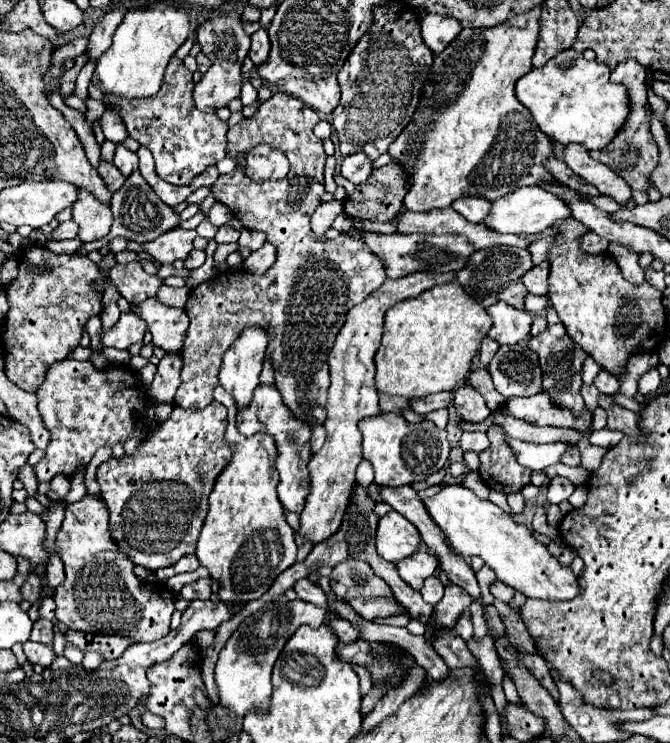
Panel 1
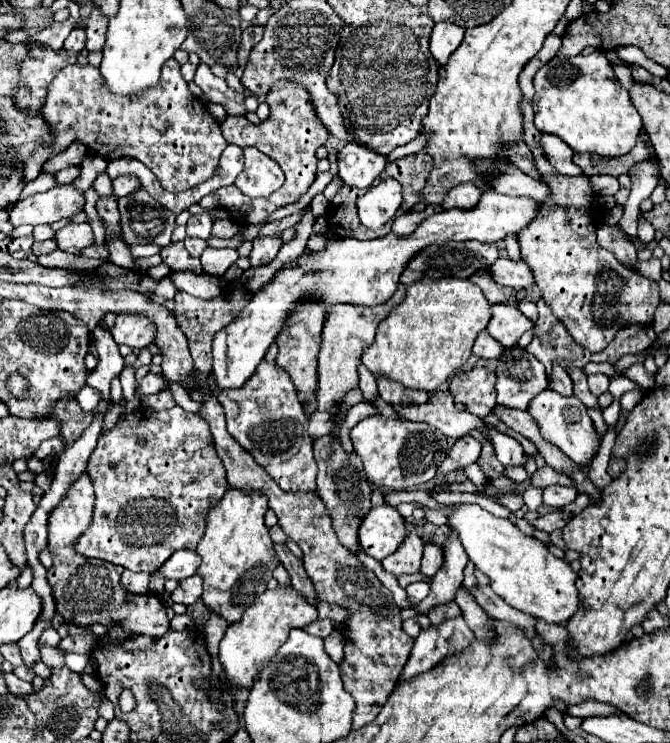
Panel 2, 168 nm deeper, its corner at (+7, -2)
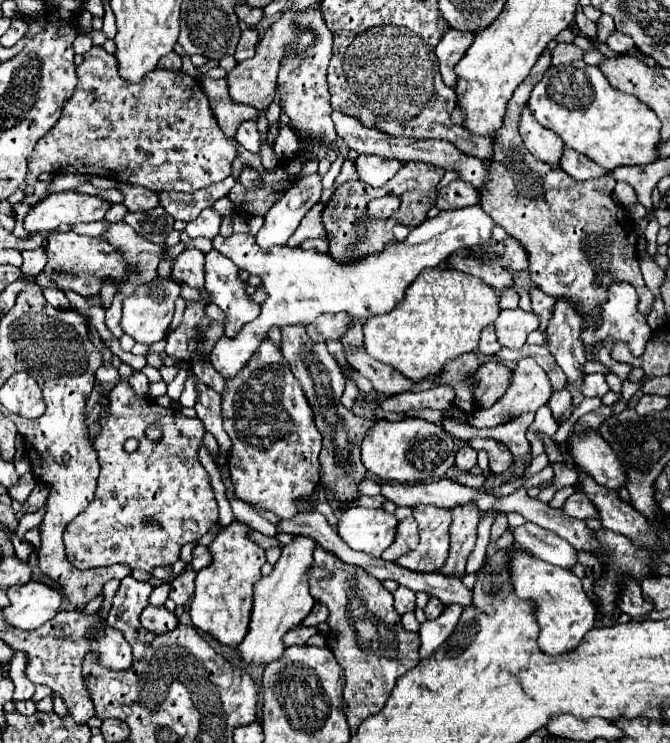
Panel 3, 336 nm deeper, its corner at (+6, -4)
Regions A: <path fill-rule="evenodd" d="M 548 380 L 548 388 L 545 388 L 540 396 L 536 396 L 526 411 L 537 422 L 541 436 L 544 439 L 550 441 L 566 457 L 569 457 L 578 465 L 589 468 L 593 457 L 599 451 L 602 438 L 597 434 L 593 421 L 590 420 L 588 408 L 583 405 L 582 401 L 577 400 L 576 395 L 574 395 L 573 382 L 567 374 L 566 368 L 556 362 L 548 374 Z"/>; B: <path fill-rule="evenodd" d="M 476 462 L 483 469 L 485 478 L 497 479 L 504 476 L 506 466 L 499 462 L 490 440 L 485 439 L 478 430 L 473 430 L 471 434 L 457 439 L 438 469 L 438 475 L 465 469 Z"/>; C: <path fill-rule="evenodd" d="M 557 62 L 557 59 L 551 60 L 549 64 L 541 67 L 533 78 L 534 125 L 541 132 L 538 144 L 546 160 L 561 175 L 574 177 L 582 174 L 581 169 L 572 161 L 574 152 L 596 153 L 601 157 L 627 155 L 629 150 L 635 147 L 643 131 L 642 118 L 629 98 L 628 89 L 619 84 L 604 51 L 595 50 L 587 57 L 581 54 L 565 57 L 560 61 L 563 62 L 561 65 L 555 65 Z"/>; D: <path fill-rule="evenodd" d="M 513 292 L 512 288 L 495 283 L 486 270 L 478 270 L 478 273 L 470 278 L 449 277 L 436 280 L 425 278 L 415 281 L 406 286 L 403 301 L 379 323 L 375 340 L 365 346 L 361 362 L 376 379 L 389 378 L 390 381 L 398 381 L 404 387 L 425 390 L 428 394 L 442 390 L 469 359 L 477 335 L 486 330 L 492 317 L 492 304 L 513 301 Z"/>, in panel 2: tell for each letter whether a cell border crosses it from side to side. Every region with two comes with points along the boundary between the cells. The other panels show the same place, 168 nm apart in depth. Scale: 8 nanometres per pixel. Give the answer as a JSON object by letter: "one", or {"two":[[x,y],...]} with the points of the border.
{"A":{"two":[[547,388],[551,388],[563,395],[574,395]]},"B":{"two":[[469,434],[481,443],[481,449],[476,461]]},"C":{"two":[[541,132],[548,132],[558,136],[574,151]]},"D":{"two":[[470,278],[480,290],[491,304]]}}

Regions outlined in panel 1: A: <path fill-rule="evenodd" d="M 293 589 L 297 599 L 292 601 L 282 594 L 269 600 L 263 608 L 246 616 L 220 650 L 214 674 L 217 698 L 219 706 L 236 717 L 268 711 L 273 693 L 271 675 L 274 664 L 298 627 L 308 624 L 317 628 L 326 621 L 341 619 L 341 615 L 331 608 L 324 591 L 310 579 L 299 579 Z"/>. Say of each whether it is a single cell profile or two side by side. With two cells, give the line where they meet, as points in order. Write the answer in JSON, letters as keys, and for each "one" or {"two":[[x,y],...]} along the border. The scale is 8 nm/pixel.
{"A":{"two":[[298,598],[320,606],[324,610],[324,618],[326,620]]}}

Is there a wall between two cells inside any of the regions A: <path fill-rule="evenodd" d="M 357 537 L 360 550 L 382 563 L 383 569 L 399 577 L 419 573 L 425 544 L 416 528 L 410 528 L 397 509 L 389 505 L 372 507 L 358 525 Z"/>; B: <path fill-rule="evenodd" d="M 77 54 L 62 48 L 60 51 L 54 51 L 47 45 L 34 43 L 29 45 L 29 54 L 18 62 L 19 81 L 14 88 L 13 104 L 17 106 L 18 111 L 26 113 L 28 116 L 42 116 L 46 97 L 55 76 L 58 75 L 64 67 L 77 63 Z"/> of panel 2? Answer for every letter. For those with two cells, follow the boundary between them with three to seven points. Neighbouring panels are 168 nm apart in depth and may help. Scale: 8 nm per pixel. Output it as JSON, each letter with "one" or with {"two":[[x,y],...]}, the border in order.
{"A":{"two":[[409,527],[399,546],[379,561]]},"B":"one"}

